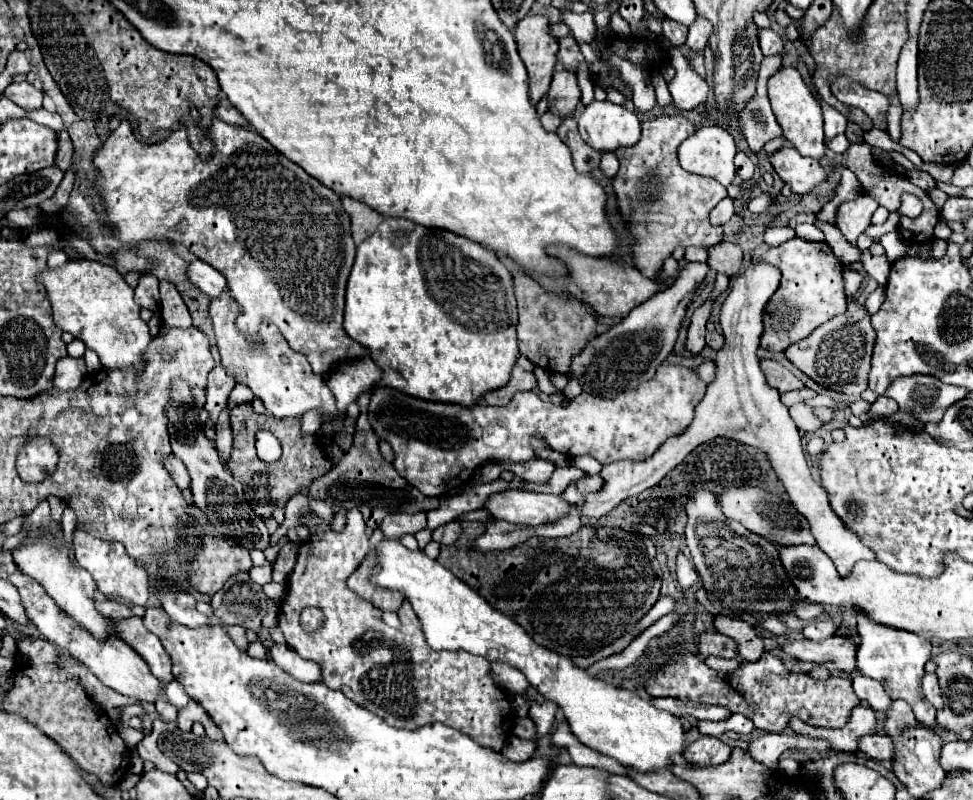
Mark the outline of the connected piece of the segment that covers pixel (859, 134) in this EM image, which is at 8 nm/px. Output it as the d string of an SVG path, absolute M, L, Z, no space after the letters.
M849 120L849 124L847 124L845 136L849 138L851 144L861 144L861 142L863 142L863 130L861 130L855 122L851 122L851 120Z

